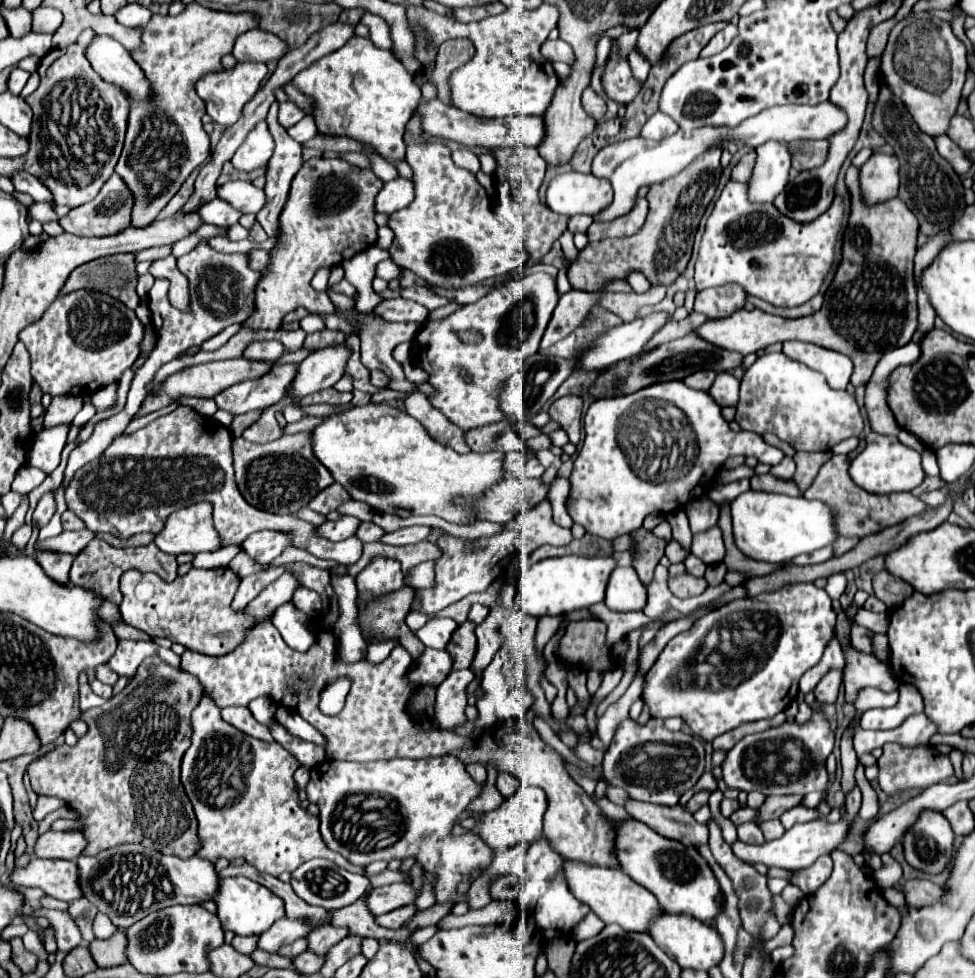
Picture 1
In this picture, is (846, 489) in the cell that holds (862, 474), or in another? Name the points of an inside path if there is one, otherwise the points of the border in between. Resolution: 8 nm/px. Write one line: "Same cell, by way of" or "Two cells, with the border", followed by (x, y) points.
Two cells, with the border (852, 461), (848, 472), (851, 479), (861, 489), (865, 489), (865, 491), (875, 495), (911, 492)

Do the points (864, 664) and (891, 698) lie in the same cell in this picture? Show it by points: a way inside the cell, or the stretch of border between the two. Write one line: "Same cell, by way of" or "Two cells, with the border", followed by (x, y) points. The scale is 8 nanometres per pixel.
Two cells, with the border (852, 706), (855, 704), (859, 692), (869, 687), (877, 688), (884, 692), (898, 691)

